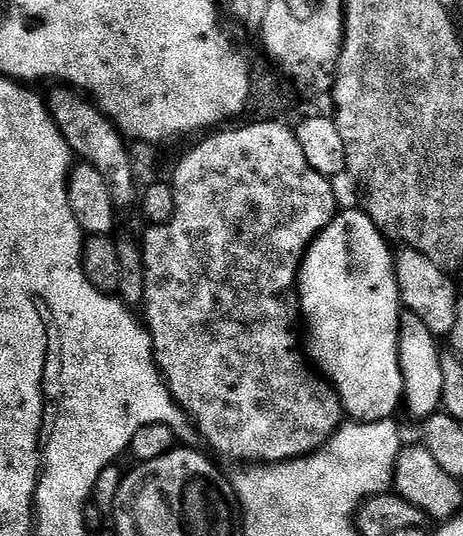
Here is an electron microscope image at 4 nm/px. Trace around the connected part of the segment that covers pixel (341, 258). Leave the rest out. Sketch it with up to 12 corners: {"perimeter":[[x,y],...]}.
{"perimeter":[[337,212],[300,264],[306,353],[351,420],[404,399],[389,238]]}

